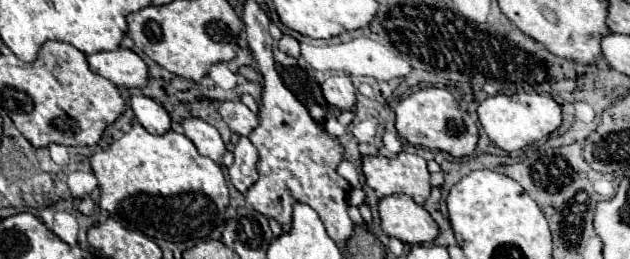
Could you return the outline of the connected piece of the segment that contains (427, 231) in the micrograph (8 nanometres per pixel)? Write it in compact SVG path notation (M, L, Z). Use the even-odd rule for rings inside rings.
M408 195L382 197L378 203L378 213L384 235L396 237L402 243L430 243L438 237L434 219Z

